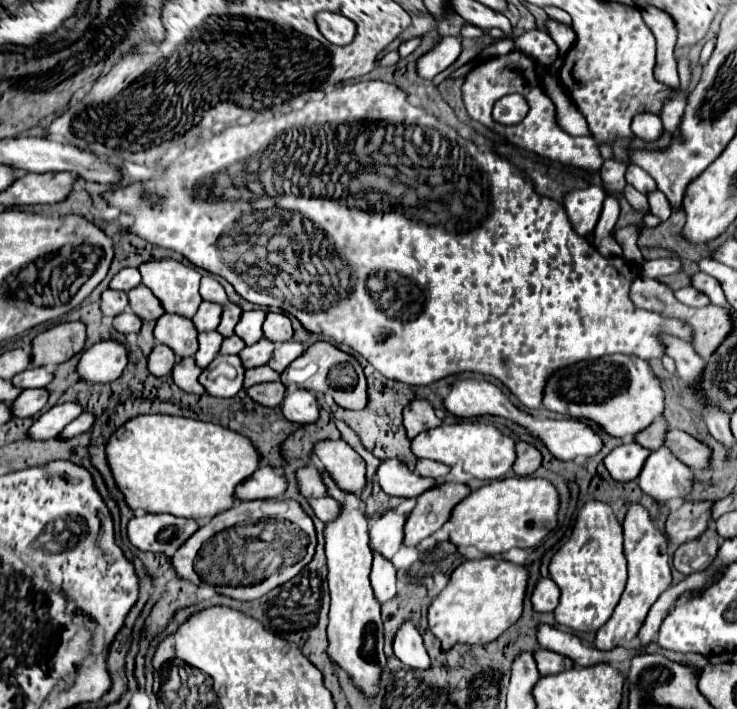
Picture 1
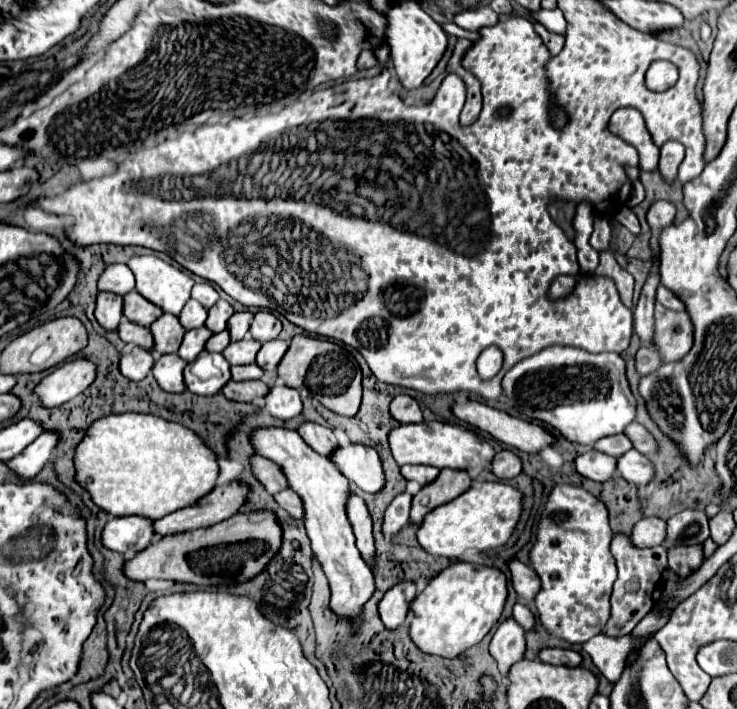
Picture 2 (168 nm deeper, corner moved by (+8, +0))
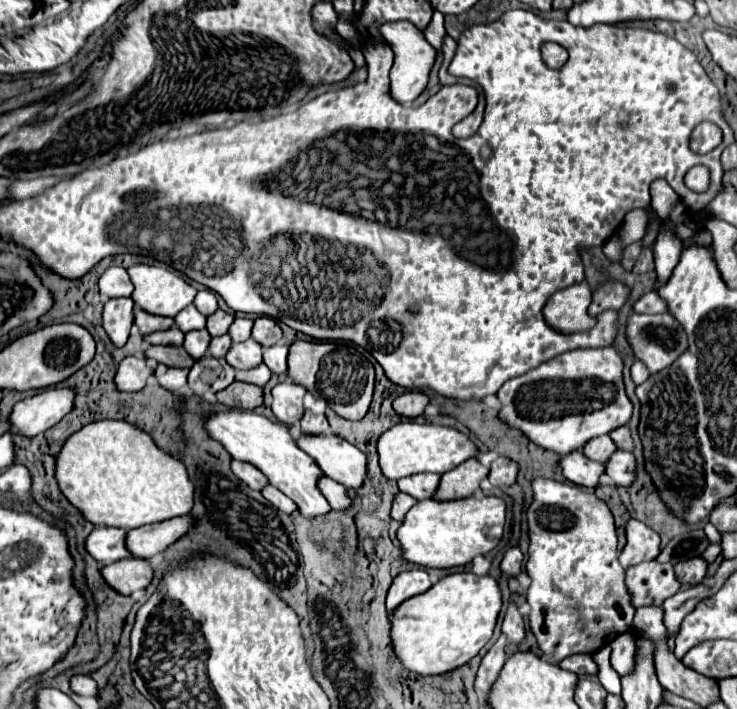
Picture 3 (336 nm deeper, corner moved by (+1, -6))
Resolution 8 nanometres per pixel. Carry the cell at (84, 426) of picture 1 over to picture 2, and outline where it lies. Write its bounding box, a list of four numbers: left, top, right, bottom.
[9,429,61,479]

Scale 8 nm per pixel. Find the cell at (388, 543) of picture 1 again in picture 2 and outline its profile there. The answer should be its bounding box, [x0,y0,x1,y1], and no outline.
[383,493,411,537]

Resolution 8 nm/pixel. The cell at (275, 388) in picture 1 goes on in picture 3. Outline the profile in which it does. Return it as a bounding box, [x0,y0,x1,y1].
[216,381,262,409]

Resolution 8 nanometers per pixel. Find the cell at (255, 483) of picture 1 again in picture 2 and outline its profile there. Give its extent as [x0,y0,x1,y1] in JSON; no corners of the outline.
[155,481,249,537]

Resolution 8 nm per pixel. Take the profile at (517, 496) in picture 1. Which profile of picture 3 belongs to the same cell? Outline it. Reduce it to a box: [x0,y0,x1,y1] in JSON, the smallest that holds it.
[396,497,506,569]

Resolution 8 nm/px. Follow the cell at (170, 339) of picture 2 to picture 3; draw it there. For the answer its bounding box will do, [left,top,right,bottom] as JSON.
[144,329,184,345]

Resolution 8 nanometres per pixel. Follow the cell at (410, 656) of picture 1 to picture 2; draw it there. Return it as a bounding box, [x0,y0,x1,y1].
[379,583,417,629]

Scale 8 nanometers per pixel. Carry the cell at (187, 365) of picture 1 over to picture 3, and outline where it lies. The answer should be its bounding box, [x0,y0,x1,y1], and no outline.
[154,365,188,391]

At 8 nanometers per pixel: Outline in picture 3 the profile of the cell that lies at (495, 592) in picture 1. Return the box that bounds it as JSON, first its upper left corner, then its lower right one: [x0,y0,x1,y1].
[390,571,502,675]

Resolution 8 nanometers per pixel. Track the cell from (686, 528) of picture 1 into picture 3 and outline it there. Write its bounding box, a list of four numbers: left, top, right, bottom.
[620,519,660,569]

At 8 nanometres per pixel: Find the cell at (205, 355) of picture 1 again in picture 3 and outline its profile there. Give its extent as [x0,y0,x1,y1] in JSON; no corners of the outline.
[184,329,210,359]

